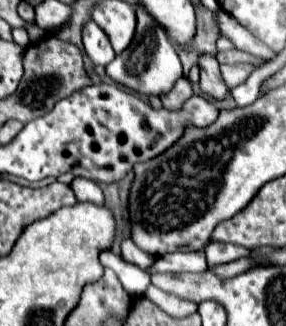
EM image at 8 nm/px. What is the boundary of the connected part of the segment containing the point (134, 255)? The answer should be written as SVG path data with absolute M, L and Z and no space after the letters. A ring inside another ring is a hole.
M125 239L125 241L121 243L121 255L123 255L125 261L137 265L137 267L143 269L143 271L147 271L147 269L155 263L155 257L151 257L149 253L137 249L137 245L135 245L131 239Z

